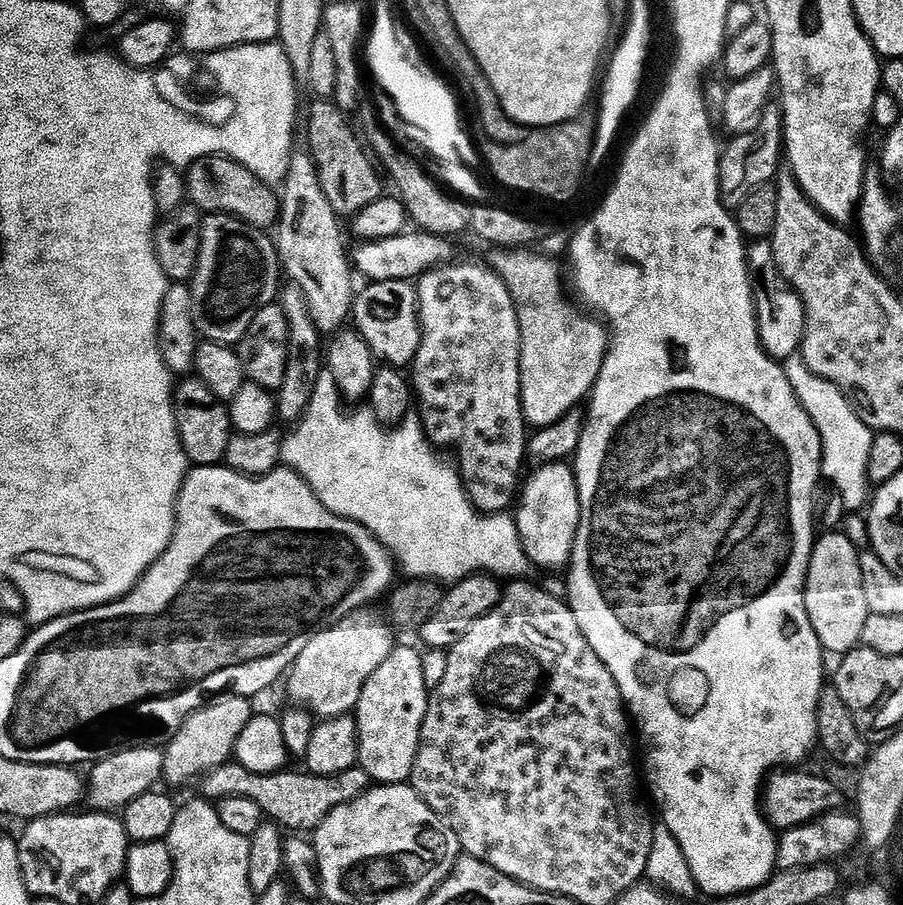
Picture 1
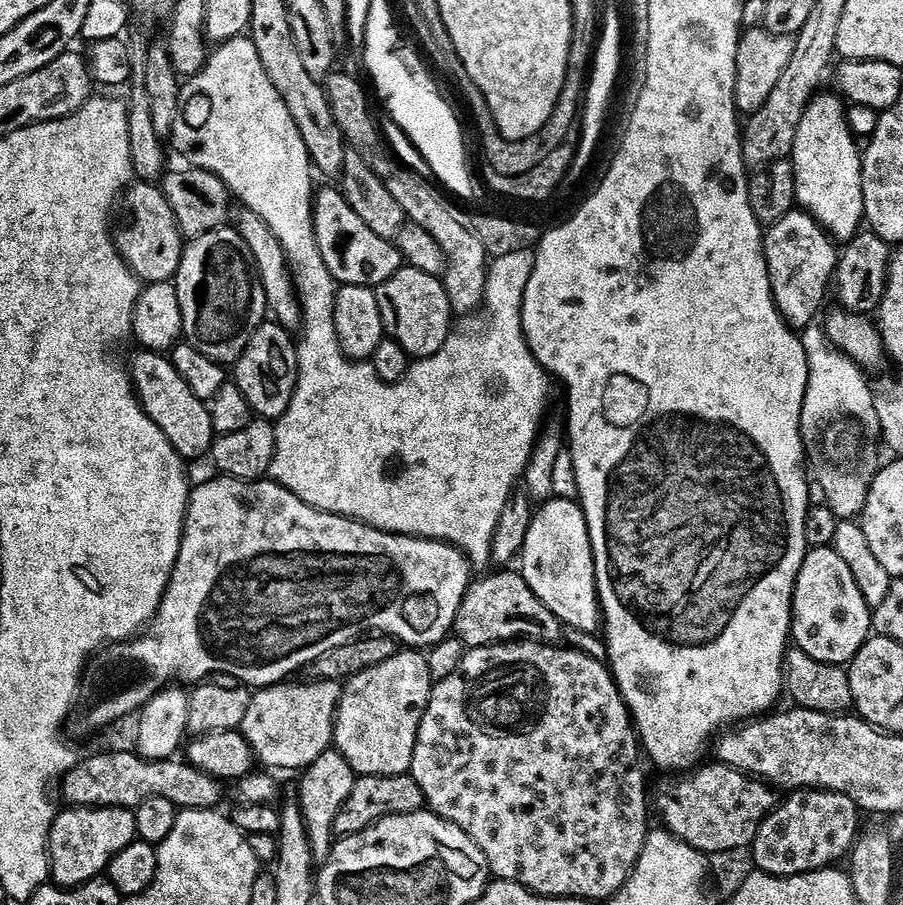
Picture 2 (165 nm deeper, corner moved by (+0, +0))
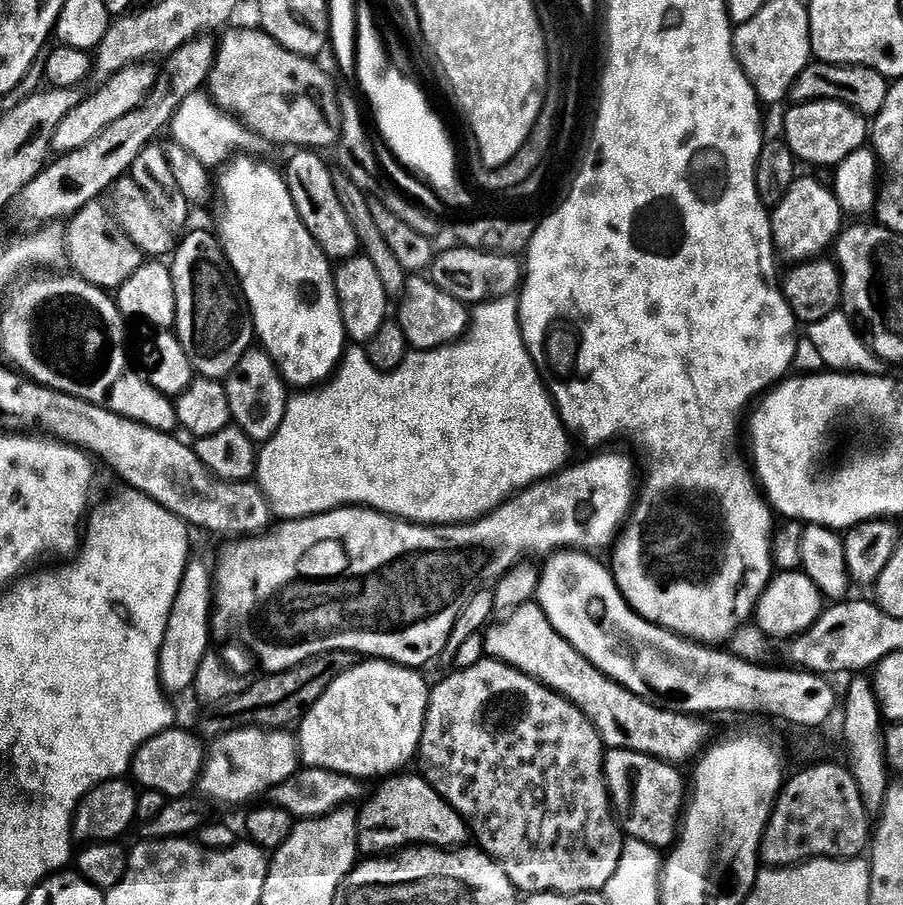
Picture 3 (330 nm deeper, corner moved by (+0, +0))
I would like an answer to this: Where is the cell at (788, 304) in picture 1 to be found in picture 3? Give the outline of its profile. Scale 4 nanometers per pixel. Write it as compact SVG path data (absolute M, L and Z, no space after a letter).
M801 175L786 190L786 198L771 209L772 242L781 257L788 262L807 262L825 255L846 227L846 214L838 202L835 192L827 183L812 176Z

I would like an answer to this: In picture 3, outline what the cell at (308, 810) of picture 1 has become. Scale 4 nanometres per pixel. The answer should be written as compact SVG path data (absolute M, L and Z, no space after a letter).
M400 774L381 783L384 785L363 801L364 809L361 807L358 812L363 851L368 854L392 854L413 846L449 850L465 847L470 833L458 810L454 810L454 806L450 806L450 802L446 802L446 798L442 798L442 794L438 794L438 790L434 790L423 775L404 775L408 774Z

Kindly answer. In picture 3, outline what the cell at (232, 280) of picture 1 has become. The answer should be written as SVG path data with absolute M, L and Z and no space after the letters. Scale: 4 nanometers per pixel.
M192 232L177 243L174 255L170 260L172 281L174 282L174 298L176 299L175 333L186 354L190 358L193 369L201 377L209 380L223 381L238 366L238 362L247 354L254 344L252 314L244 300L244 292L240 289L240 280L232 263L224 252L220 237L213 232Z

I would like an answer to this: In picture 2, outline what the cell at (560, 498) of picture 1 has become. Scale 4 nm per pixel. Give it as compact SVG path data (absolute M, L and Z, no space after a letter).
M553 498L535 509L525 546L519 553L518 568L530 590L558 617L561 625L569 624L576 632L601 631L600 596L596 593L588 523L576 500Z

